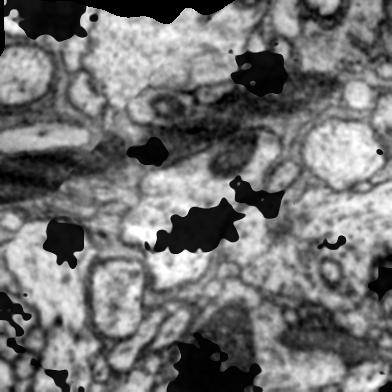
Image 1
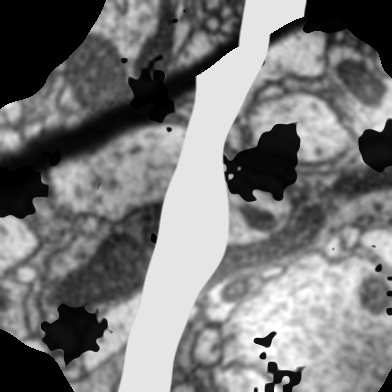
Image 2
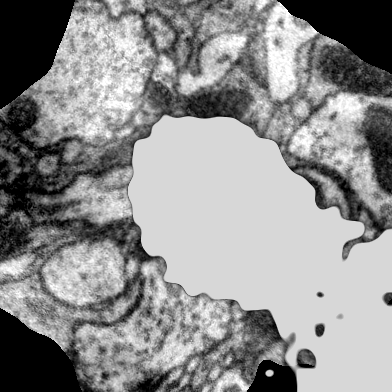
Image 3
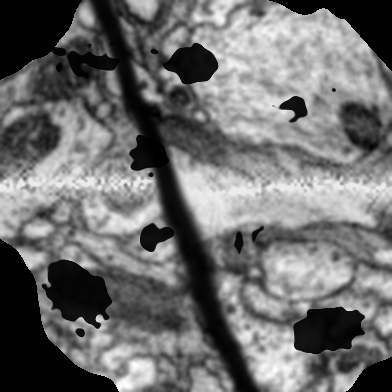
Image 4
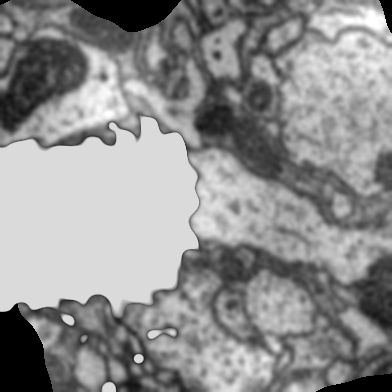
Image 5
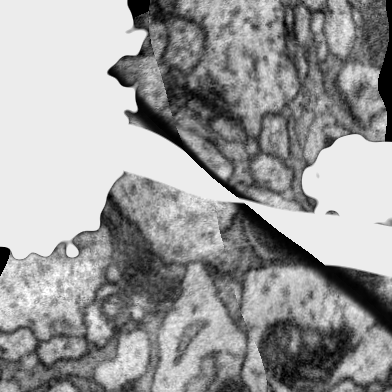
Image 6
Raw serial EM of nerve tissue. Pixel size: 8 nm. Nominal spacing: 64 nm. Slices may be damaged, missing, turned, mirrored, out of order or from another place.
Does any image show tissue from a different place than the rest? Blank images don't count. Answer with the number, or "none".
none

